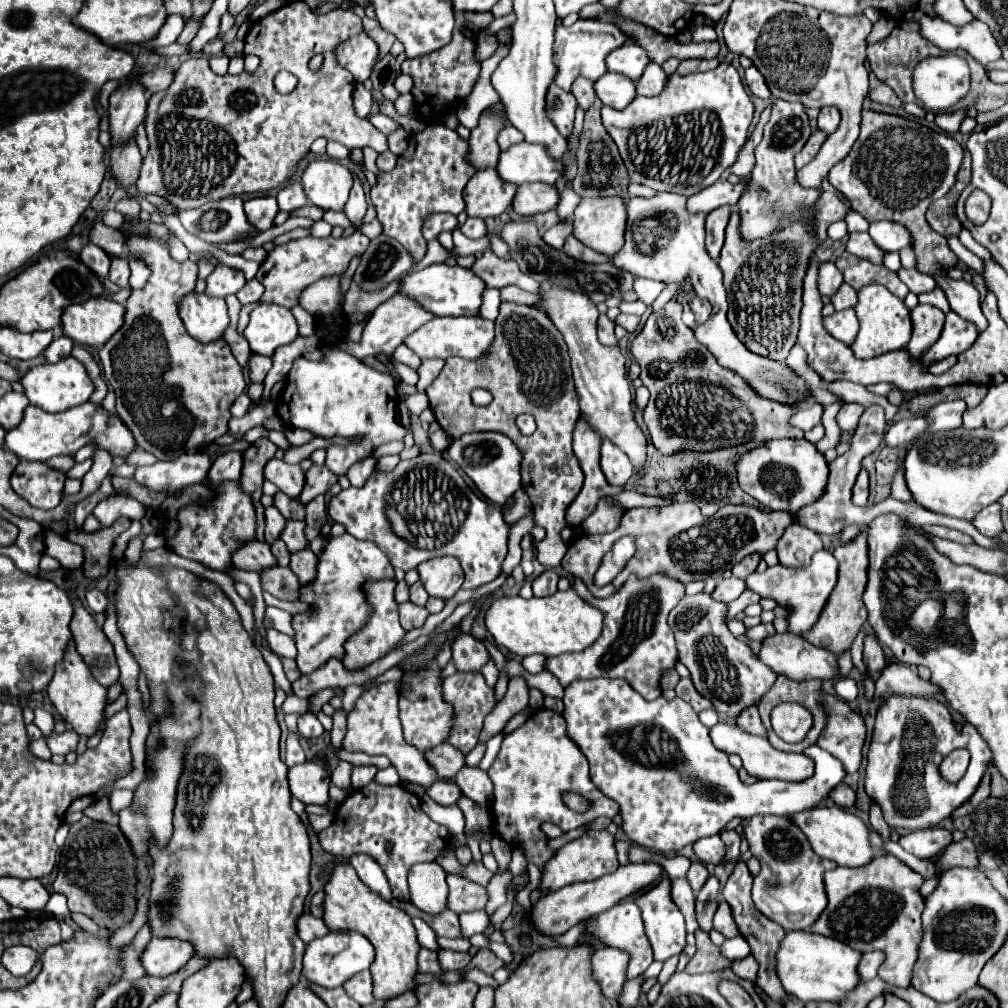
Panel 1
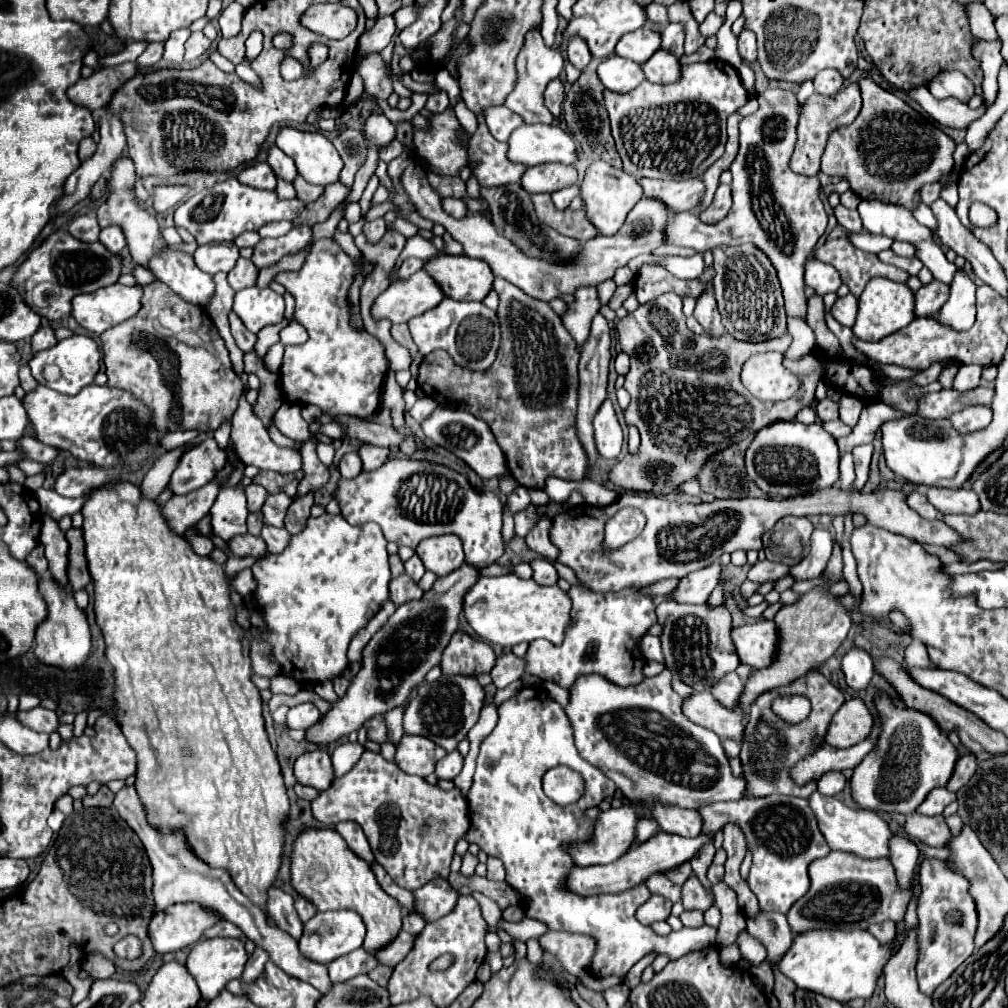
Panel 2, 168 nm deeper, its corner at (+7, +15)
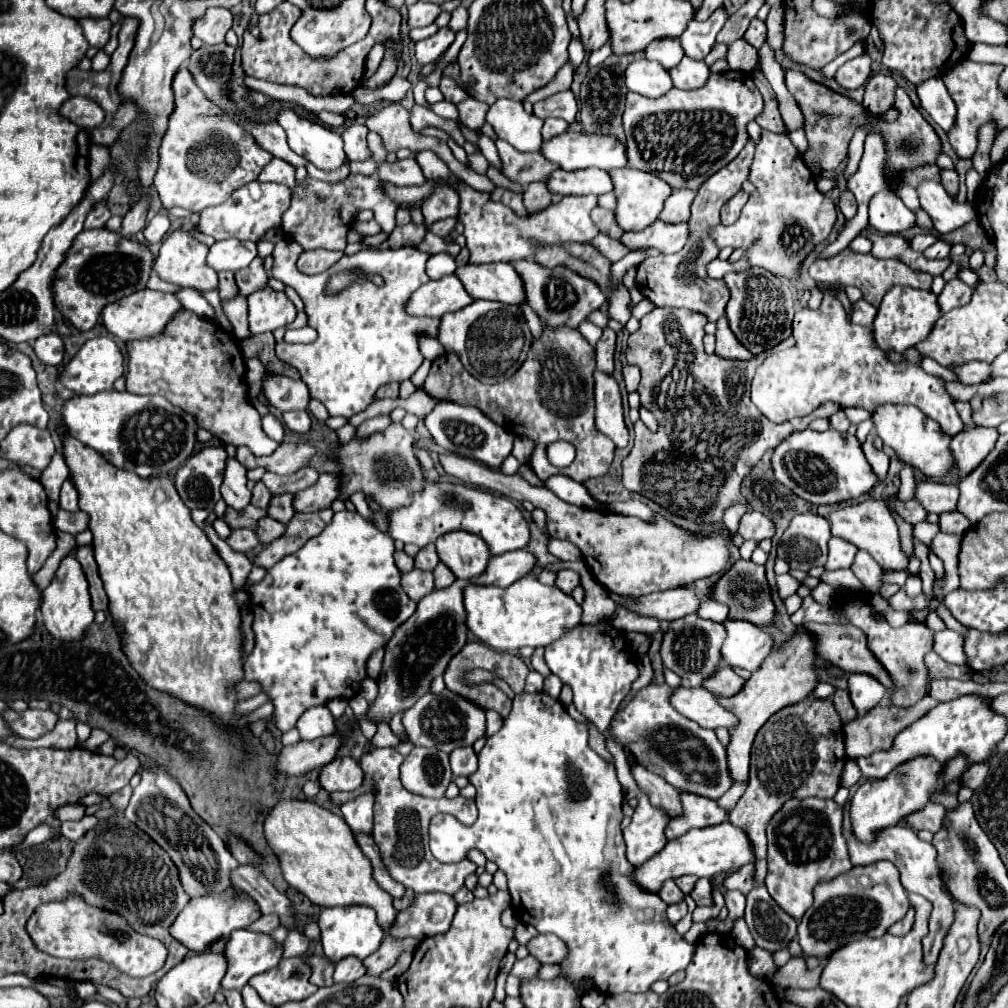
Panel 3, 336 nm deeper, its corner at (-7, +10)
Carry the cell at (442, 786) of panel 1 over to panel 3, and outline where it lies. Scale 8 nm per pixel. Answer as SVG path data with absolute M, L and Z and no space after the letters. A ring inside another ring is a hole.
M472 746L456 748L450 752L450 768L454 776L472 776L478 768L478 758Z

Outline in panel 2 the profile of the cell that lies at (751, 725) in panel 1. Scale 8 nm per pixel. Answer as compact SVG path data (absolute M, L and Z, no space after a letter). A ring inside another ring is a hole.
M728 673L718 685L714 685L712 695L728 709L738 707L738 697L742 697L742 685L744 681L736 673Z

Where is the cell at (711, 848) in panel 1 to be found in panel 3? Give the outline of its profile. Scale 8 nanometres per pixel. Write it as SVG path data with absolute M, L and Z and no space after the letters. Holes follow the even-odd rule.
M630 762L630 774L634 776L638 788L650 798L654 806L664 808L672 818L680 814L680 796L674 790L674 786L670 786L668 782L664 782L664 778L652 774L638 762Z

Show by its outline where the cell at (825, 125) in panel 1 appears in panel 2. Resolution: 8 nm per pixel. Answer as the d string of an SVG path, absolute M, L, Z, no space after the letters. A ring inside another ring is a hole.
M824 69L822 73L818 73L818 77L814 77L814 89L818 95L824 97L834 97L842 89L842 85L844 81L840 73L834 69Z

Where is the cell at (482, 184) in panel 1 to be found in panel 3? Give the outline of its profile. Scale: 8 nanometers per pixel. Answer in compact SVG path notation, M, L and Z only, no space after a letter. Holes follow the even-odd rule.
M498 140L498 154L502 160L502 174L522 186L528 186L530 182L542 182L546 180L558 166L554 162L548 162L544 154L538 152L518 152L516 148L508 146L508 142Z

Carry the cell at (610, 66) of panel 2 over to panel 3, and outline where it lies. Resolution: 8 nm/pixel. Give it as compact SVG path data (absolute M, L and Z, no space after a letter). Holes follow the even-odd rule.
M650 60L632 62L626 68L626 84L630 92L638 92L648 98L660 98L674 86L668 70Z

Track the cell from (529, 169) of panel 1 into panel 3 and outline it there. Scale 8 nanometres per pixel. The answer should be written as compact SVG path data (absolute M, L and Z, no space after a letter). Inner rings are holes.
M564 132L548 142L542 144L542 152L548 160L556 162L564 170L580 170L580 168L602 168L602 170L614 170L624 168L626 158L626 146L620 138L614 134L588 134L588 132Z

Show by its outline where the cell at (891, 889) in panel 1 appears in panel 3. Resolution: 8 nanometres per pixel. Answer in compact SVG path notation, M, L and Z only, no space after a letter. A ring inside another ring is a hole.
M892 862L854 866L832 882L822 882L816 886L814 904L798 922L798 942L806 956L824 960L832 954L832 950L838 950L848 942L868 936L884 936L894 922L904 918L908 906L910 900Z

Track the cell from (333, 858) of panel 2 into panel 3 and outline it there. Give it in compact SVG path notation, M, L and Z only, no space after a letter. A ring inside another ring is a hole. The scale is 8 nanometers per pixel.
M288 798L288 800L278 802L268 812L268 816L264 820L264 836L266 836L268 846L274 850L274 854L280 860L280 868L282 868L284 880L292 888L296 888L298 892L308 896L312 900L312 904L322 906L322 908L352 906L352 904L370 906L378 914L378 924L388 932L390 924L396 920L396 910L392 906L392 896L388 892L380 890L380 886L376 886L376 882L372 878L372 866L370 866L368 858L364 858L364 854L358 850L358 844L356 844L356 840L352 836L352 830L344 822L344 818L340 818L334 812L318 806L312 800Z

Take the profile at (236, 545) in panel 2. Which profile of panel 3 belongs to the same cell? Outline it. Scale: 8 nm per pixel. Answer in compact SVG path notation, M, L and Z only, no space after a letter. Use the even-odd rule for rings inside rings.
M234 528L234 530L230 532L230 536L226 538L226 542L228 542L228 546L230 546L232 550L236 550L236 552L248 552L248 550L252 550L254 546L260 544L260 540L256 538L256 534L254 534L252 530L244 530L244 528Z

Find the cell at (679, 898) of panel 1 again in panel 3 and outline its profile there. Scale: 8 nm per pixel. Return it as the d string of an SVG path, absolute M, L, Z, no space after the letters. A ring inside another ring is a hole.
M674 880L664 882L664 886L658 890L658 896L660 896L666 904L674 904L674 902L682 902L682 900L684 900L684 892L674 884Z

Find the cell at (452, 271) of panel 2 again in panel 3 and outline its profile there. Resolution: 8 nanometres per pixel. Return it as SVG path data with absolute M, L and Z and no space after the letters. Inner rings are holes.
M492 262L480 266L462 266L456 276L474 300L498 300L504 304L524 304L524 282L506 262Z

